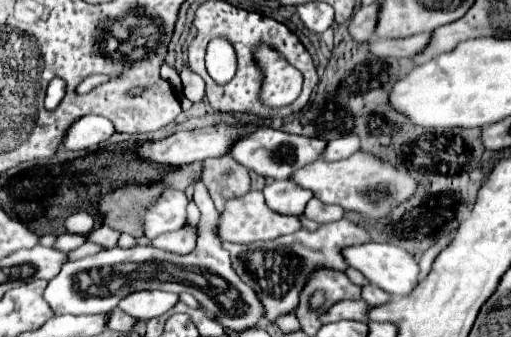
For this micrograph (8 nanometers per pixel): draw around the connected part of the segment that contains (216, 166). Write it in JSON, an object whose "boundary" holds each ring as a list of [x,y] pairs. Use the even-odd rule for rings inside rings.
{"boundary":[[[226,155],[220,159],[204,161],[202,183],[206,185],[218,211],[224,209],[224,203],[234,197],[244,197],[250,191],[250,175],[244,165],[238,165],[234,157]]]}

